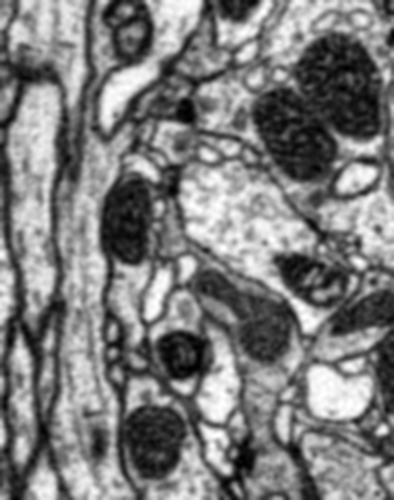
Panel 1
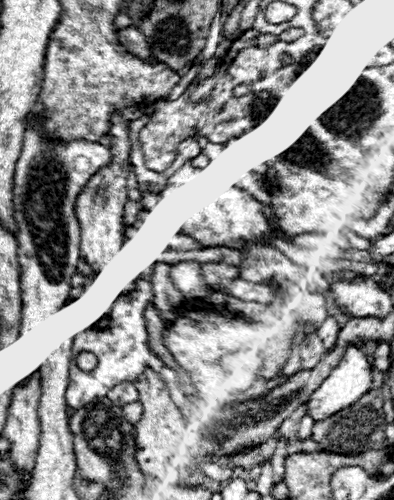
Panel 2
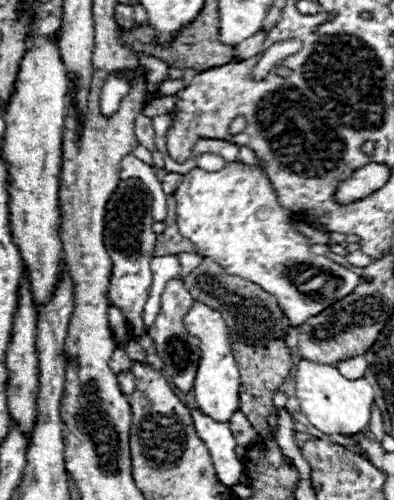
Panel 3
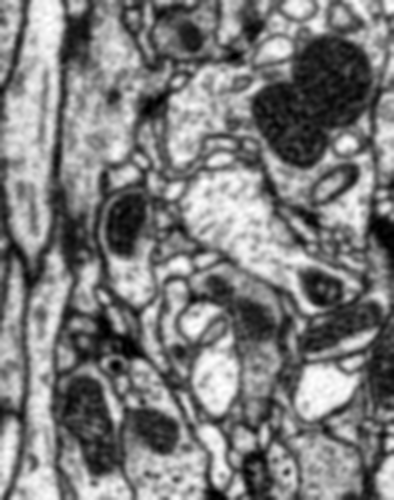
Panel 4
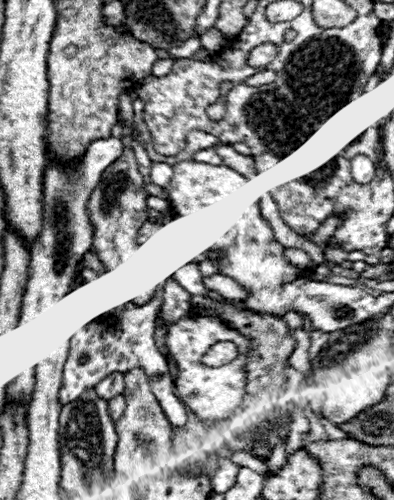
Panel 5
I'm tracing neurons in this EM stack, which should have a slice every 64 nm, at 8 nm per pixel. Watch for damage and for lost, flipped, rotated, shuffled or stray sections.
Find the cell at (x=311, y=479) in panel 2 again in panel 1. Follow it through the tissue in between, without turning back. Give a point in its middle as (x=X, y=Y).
(x=346, y=480)

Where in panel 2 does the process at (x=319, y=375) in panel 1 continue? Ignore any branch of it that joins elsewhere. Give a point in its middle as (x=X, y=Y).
(x=347, y=385)

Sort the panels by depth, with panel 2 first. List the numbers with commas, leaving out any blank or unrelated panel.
2, 5, 4, 3, 1

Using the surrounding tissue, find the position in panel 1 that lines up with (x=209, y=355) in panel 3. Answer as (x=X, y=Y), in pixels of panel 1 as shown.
(x=214, y=359)

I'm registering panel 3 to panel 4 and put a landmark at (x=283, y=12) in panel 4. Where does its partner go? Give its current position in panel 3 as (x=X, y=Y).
(x=292, y=11)

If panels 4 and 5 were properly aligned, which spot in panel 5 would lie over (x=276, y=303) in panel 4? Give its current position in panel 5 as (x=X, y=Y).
(x=289, y=333)

